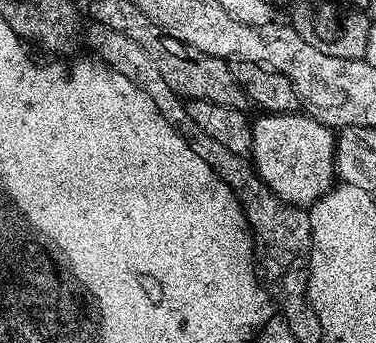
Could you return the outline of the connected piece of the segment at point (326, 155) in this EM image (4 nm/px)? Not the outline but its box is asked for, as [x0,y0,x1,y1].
[251,112,337,209]

